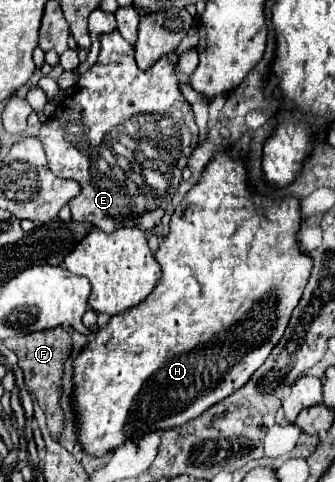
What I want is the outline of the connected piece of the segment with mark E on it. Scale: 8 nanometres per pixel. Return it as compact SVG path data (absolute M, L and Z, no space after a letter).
M118 31L100 35L100 45L102 49L98 61L80 77L78 91L64 97L54 115L42 123L38 137L46 151L50 171L56 177L74 179L82 185L82 193L68 203L74 221L92 223L106 233L112 233L118 227L152 231L156 225L160 225L164 211L178 189L182 171L186 169L192 151L198 147L198 127L194 113L178 87L178 53L162 57L150 75L138 69L132 47Z

